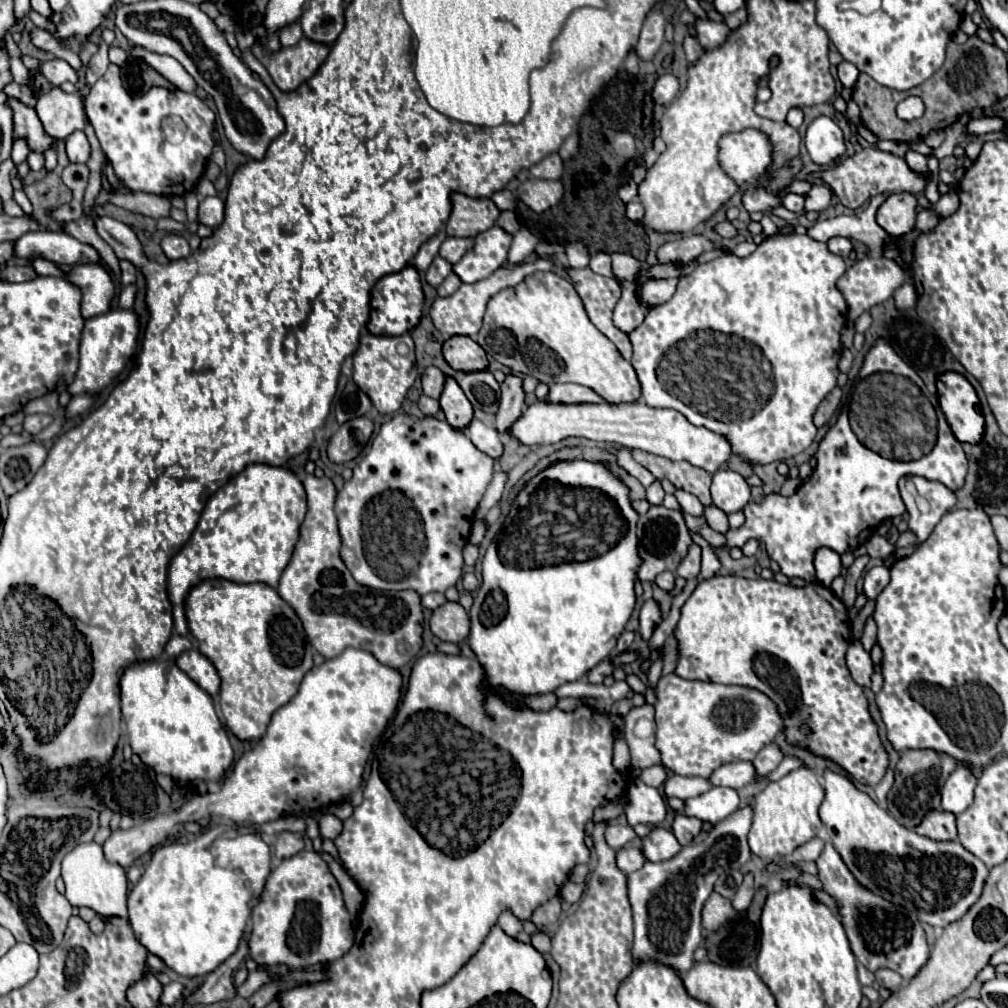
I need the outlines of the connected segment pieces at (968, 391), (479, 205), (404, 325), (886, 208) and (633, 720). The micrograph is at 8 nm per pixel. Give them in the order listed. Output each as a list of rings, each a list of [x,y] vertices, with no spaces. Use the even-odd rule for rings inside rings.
[[[947,371],[937,379],[937,397],[955,437],[963,443],[977,443],[985,421],[973,385],[963,375]]]
[[[451,193],[451,217],[445,223],[447,235],[475,237],[491,229],[499,219],[499,209],[491,199],[471,199],[463,193]]]
[[[407,265],[403,271],[385,275],[375,283],[371,291],[371,319],[367,323],[367,329],[375,335],[403,335],[411,331],[419,319],[423,309],[423,291],[419,281],[419,271],[413,265]]]
[[[891,193],[877,209],[877,223],[891,237],[901,237],[915,227],[917,199],[913,193]]]
[[[635,707],[625,715],[625,741],[631,753],[631,765],[639,769],[657,765],[661,755],[655,747],[655,707]],[[639,721],[647,721],[647,729],[639,729]]]

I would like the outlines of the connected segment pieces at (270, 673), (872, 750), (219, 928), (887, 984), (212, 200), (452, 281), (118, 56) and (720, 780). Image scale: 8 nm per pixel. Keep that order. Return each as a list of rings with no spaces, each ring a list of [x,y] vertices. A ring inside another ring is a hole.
[[[205,579],[201,581],[199,585],[191,587],[191,591],[187,593],[185,597],[185,617],[187,617],[187,625],[189,625],[189,633],[197,639],[199,643],[199,651],[215,665],[219,677],[221,677],[221,713],[225,717],[225,723],[227,727],[243,741],[247,739],[253,739],[253,737],[261,737],[269,725],[269,719],[271,715],[281,707],[285,705],[293,695],[295,691],[299,689],[299,683],[303,679],[303,675],[313,667],[313,647],[311,643],[307,643],[307,635],[303,631],[303,625],[301,625],[301,619],[295,615],[293,607],[289,603],[285,603],[281,599],[281,595],[277,593],[275,587],[269,587],[265,583],[233,583],[233,581],[227,581],[227,579]]]
[[[715,575],[701,581],[683,605],[675,637],[679,641],[679,677],[757,689],[777,705],[787,743],[803,747],[817,757],[831,759],[863,785],[875,787],[883,779],[889,767],[889,755],[869,713],[869,701],[847,669],[845,651],[853,641],[849,613],[831,589],[821,583],[791,587],[761,577],[743,579],[737,575]]]
[[[215,825],[187,843],[161,845],[139,883],[129,893],[129,921],[137,941],[179,975],[195,977],[213,971],[221,961],[229,959],[239,945],[251,909],[259,903],[267,875],[271,873],[269,845],[261,839],[255,825]]]
[[[879,969],[879,971],[875,973],[875,977],[877,977],[877,983],[879,983],[881,987],[889,989],[889,991],[895,991],[895,989],[899,989],[899,987],[903,985],[903,977],[901,977],[899,973],[891,971],[891,969]]]
[[[205,197],[199,203],[199,221],[211,229],[219,227],[223,223],[223,201],[219,197]]]
[[[451,273],[451,275],[437,287],[437,293],[439,293],[441,297],[449,297],[449,295],[453,295],[459,287],[461,287],[461,279],[459,279],[455,273]]]
[[[111,47],[111,49],[109,49],[109,61],[115,63],[115,65],[118,65],[120,68],[128,63],[128,58],[128,53],[125,53],[125,51],[119,49],[119,47]]]
[[[735,761],[735,763],[725,763],[723,767],[715,769],[709,775],[709,783],[711,785],[723,785],[723,787],[733,787],[733,789],[741,789],[743,785],[747,785],[749,781],[753,781],[755,777],[755,767],[753,763],[743,763],[743,761]]]

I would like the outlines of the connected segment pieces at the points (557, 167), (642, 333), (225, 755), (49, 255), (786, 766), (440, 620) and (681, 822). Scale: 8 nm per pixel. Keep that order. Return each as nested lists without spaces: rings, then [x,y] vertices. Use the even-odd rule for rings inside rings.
[[[551,153],[543,161],[539,161],[535,167],[531,167],[529,171],[537,179],[559,179],[563,173],[563,161],[557,153]]]
[[[797,233],[771,235],[763,243],[759,243],[751,255],[747,255],[743,259],[735,257],[735,255],[723,255],[709,263],[697,265],[689,275],[683,275],[679,279],[675,295],[667,303],[649,309],[645,321],[633,333],[629,333],[629,341],[633,345],[631,365],[641,383],[641,399],[649,407],[675,409],[681,415],[685,415],[685,419],[689,423],[693,423],[697,427],[707,427],[709,431],[723,435],[731,445],[731,453],[741,457],[749,465],[767,465],[773,461],[791,459],[797,453],[805,451],[817,435],[813,415],[815,415],[819,403],[825,399],[825,395],[837,385],[839,357],[841,357],[841,349],[843,349],[841,329],[847,321],[847,303],[843,299],[843,293],[835,287],[835,283],[839,281],[839,275],[843,275],[843,271],[847,271],[845,261],[839,255],[833,255],[825,243],[819,243],[819,241],[811,239],[809,235],[797,235]]]
[[[143,661],[127,667],[121,677],[121,711],[127,721],[133,751],[145,765],[153,767],[155,773],[173,777],[173,781],[179,781],[181,787],[189,787],[193,779],[219,781],[233,763],[233,749],[223,731],[221,719],[215,713],[211,697],[173,661]]]
[[[27,231],[27,235],[15,241],[15,253],[23,259],[43,257],[57,265],[77,265],[77,263],[101,263],[99,253],[67,233],[59,231]]]
[[[785,757],[783,761],[781,761],[781,765],[769,775],[769,781],[777,781],[777,779],[781,779],[781,777],[785,777],[789,771],[793,771],[793,769],[797,769],[797,767],[801,767],[803,763],[799,761],[799,759],[793,759],[793,757]]]
[[[447,601],[445,605],[437,607],[431,615],[431,631],[449,643],[461,643],[469,635],[469,615],[459,603]]]
[[[677,815],[673,821],[673,833],[681,845],[689,845],[699,835],[701,825],[703,823],[699,819],[691,819],[687,815]]]

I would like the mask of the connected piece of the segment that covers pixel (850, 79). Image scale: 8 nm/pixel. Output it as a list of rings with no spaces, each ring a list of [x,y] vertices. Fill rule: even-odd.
[[[841,61],[837,65],[837,71],[839,71],[839,81],[843,83],[843,87],[851,89],[855,85],[857,77],[859,77],[859,69],[853,63],[849,63],[849,61]]]

